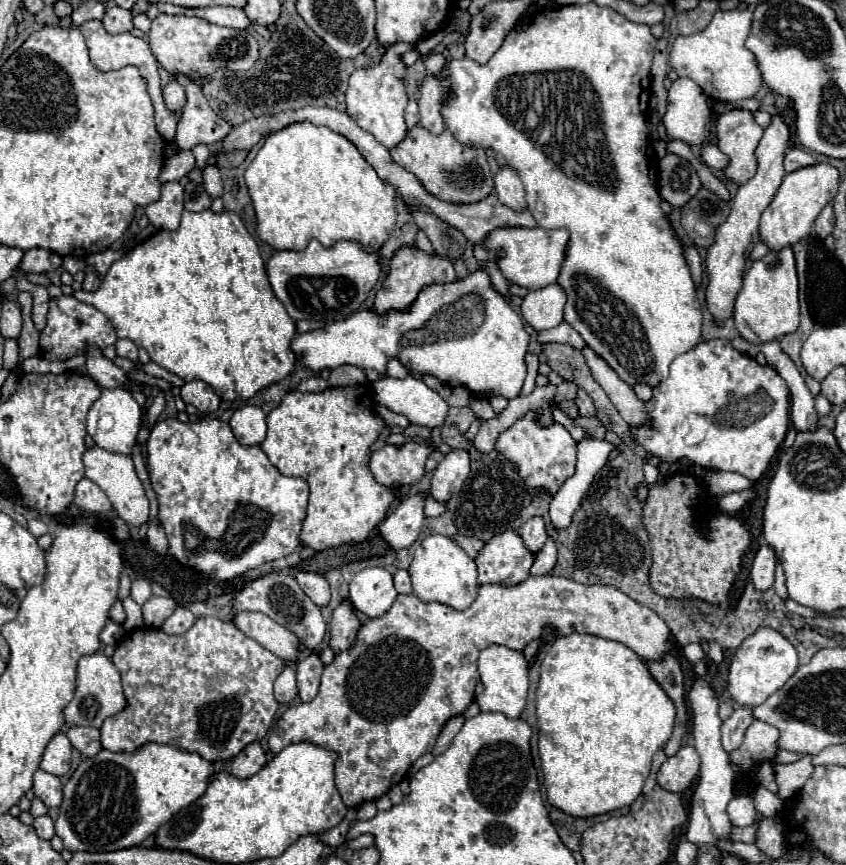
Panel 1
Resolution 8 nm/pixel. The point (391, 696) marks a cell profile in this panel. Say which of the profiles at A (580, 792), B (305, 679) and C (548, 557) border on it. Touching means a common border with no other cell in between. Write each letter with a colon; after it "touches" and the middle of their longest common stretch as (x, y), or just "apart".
A: touches (608, 640)
B: touches (318, 689)
C: touches (539, 575)

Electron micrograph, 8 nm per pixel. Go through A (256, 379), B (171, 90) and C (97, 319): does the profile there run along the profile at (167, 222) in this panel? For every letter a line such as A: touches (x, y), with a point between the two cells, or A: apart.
A: touches (172, 230)
B: apart
C: apart

